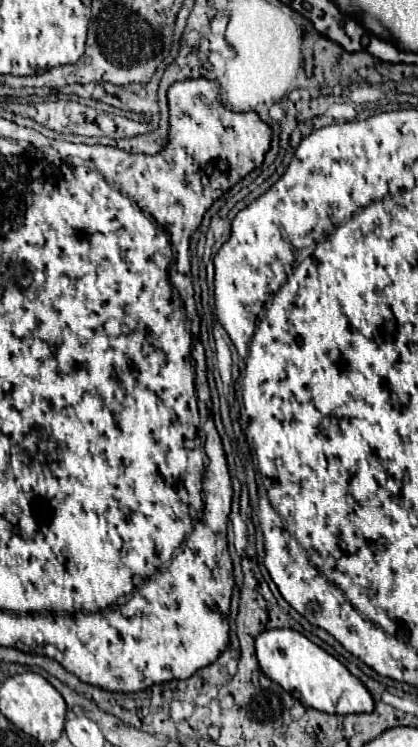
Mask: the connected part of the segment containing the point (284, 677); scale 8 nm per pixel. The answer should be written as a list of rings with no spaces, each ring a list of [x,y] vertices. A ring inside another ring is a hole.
[[[278,628],[262,632],[256,638],[256,654],[262,672],[310,708],[328,714],[362,714],[374,710],[374,696],[362,684],[362,680],[296,630]]]

